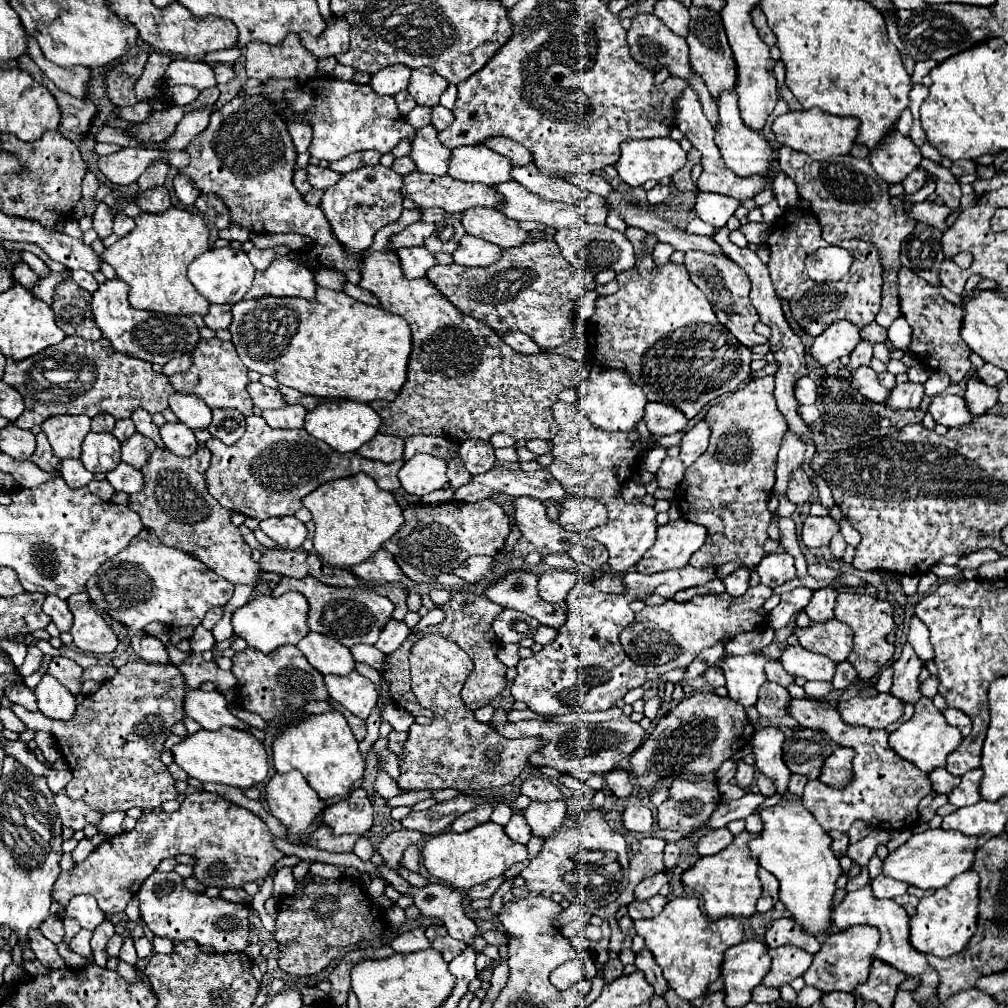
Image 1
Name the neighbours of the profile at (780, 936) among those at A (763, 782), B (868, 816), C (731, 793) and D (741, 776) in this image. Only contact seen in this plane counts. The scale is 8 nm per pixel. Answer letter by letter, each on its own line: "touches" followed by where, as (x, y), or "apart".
A: apart
B: apart
C: apart
D: apart

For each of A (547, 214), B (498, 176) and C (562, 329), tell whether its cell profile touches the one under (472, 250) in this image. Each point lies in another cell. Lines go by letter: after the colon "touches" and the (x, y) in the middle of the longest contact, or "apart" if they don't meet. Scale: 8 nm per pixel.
A: apart
B: apart
C: touches (481, 265)

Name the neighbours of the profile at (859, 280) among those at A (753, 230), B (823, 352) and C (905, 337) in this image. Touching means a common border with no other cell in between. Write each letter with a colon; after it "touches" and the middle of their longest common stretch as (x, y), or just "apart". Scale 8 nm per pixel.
A: touches (767, 235)
B: touches (840, 320)
C: apart

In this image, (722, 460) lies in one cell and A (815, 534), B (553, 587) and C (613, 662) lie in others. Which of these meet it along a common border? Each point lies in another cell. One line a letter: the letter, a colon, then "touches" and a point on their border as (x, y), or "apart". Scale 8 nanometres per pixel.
A: apart
B: apart
C: touches (703, 565)

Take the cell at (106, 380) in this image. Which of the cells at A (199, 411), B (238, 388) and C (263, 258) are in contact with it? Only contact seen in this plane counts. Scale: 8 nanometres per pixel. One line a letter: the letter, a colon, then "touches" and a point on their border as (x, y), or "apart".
A: touches (168, 398)
B: touches (171, 384)
C: apart

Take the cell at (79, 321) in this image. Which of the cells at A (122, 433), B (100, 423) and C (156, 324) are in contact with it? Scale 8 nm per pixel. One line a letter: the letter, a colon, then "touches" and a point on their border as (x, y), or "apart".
A: apart
B: apart
C: touches (94, 318)

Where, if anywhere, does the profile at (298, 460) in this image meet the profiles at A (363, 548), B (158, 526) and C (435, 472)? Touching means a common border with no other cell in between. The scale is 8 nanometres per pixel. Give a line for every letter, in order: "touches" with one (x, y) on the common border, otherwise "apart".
A: touches (349, 476)
B: touches (207, 487)
C: touches (398, 476)

